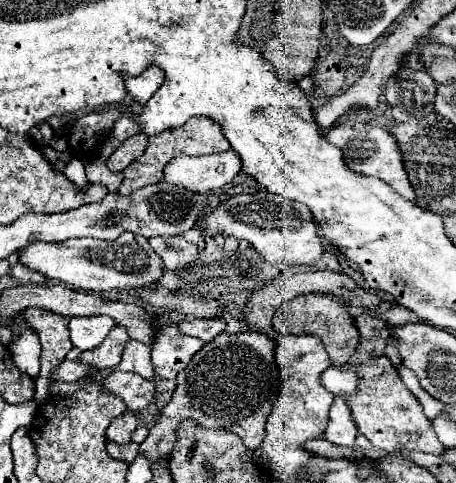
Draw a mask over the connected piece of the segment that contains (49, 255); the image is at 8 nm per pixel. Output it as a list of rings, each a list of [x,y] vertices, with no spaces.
[[[122,233],[116,241],[100,239],[68,239],[60,243],[36,241],[28,249],[18,251],[20,263],[44,273],[50,279],[58,279],[84,291],[110,291],[110,289],[136,289],[154,287],[162,279],[164,263],[150,247],[148,239],[136,233]]]

